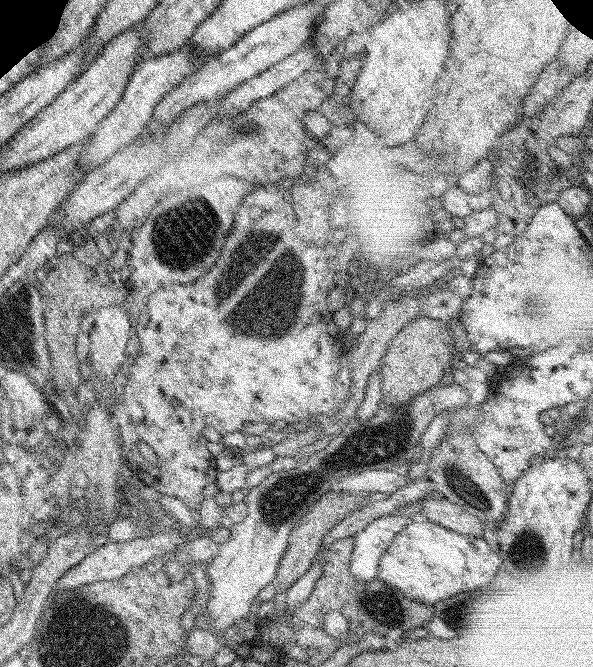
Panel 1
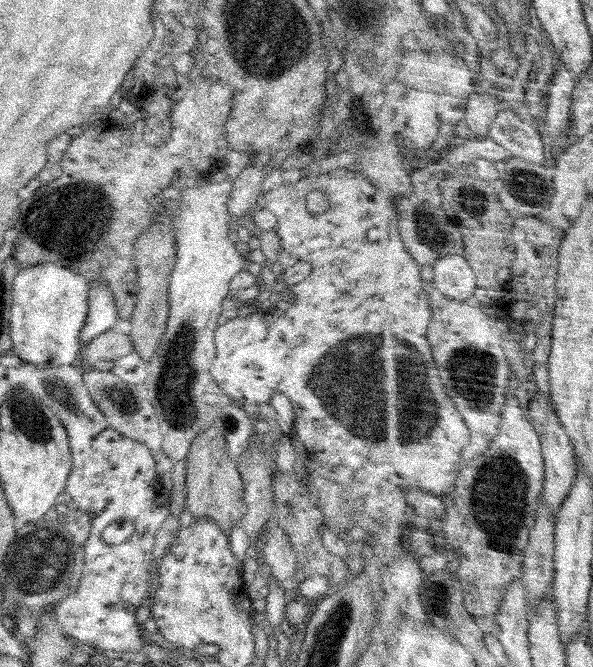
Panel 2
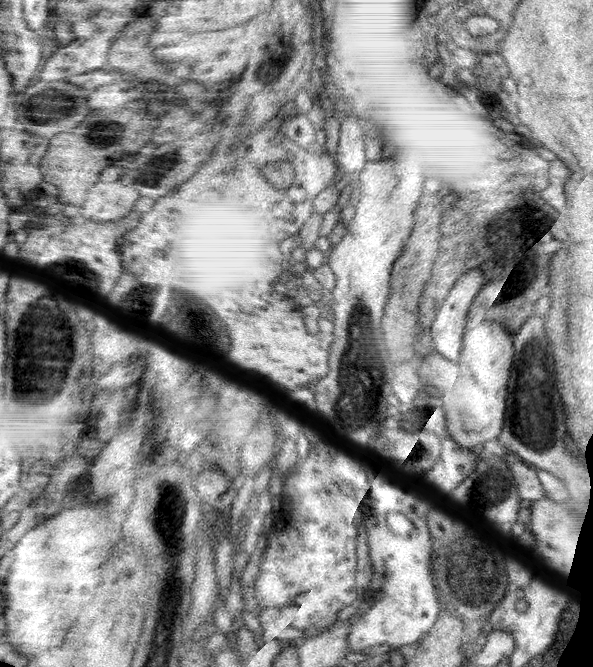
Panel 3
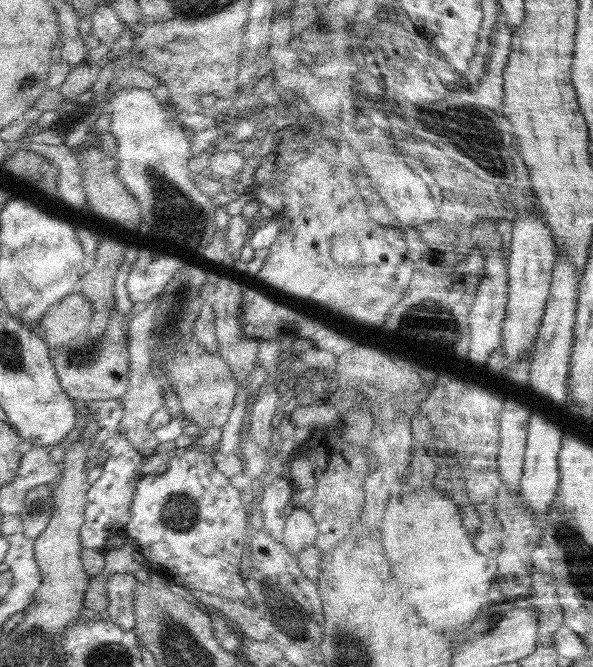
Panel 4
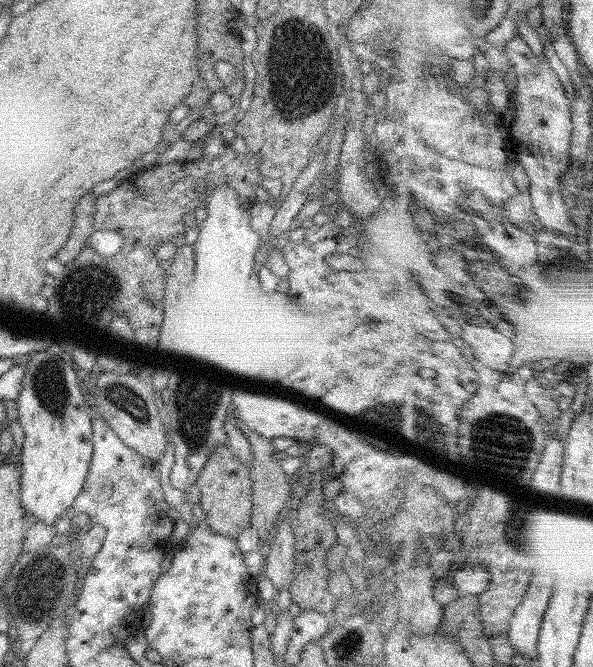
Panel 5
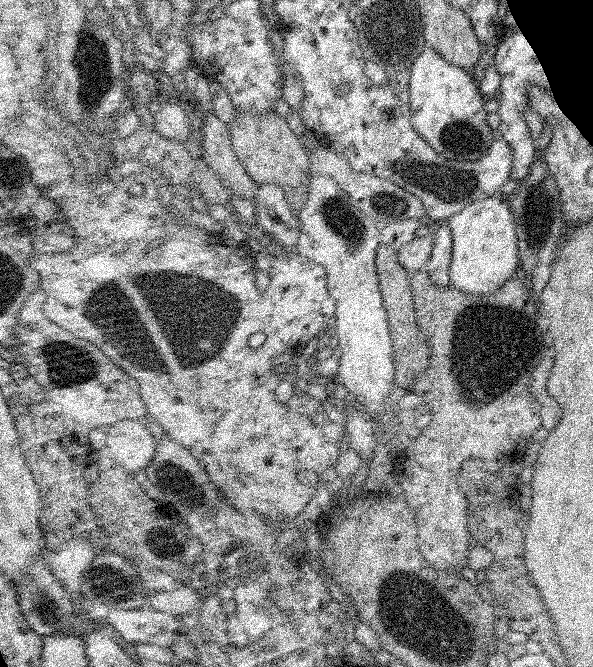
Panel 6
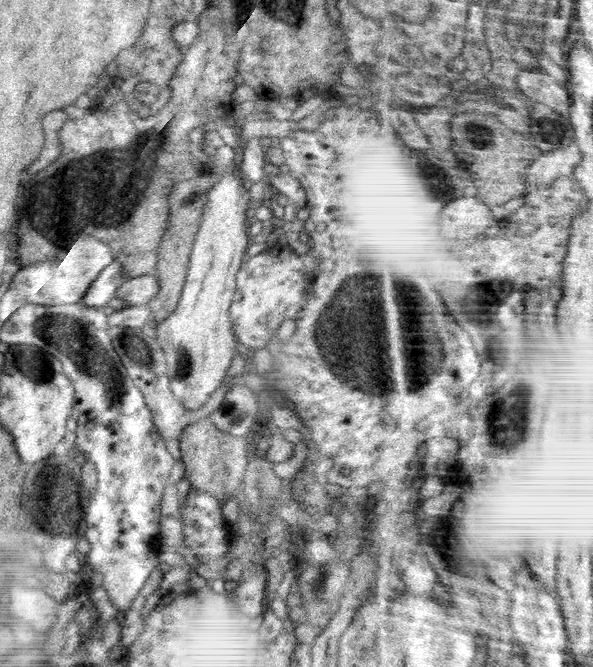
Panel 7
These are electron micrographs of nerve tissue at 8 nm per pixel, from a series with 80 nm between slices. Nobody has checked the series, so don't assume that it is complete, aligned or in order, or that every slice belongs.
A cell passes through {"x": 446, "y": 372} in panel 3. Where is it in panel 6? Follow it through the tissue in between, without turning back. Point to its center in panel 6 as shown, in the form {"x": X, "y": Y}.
{"x": 412, "y": 255}

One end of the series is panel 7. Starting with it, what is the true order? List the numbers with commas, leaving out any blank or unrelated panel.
7, 6, 2, 3, 5, 1, 4

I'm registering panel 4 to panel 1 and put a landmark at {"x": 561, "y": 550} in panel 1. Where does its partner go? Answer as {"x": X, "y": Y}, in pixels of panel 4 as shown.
{"x": 2, "y": 393}

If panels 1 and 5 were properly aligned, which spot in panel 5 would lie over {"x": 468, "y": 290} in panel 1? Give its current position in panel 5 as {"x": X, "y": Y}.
{"x": 244, "y": 557}

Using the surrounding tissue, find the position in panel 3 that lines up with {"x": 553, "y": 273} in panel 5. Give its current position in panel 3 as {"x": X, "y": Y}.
{"x": 70, "y": 104}

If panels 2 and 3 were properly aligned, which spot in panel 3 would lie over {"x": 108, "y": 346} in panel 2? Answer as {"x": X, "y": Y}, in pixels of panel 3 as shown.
{"x": 434, "y": 372}

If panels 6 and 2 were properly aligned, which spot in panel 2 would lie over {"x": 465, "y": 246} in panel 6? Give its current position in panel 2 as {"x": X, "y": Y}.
{"x": 64, "y": 327}

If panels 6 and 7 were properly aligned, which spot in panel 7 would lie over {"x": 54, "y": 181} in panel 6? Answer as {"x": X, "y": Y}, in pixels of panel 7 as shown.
{"x": 404, "y": 505}

